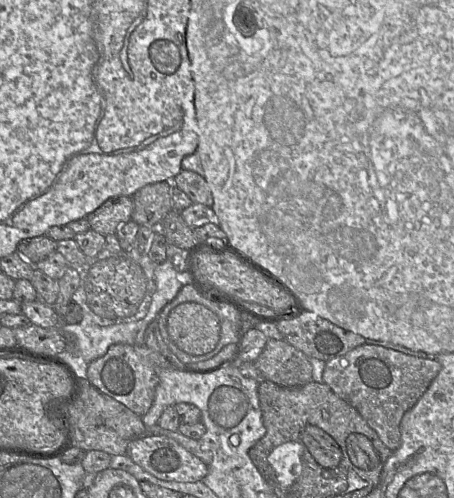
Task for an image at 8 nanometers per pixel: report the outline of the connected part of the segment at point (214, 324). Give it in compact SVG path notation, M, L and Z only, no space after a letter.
M195 302L181 303L171 310L167 331L179 349L195 356L210 353L221 337L218 316L206 306Z

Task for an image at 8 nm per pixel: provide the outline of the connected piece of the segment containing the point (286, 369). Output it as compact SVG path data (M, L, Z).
M268 339L254 363L265 380L280 387L301 387L312 381L310 359L284 339Z

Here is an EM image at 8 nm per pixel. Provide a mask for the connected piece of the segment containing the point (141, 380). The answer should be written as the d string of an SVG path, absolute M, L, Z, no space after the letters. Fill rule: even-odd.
M119 343L112 345L100 358L85 366L87 380L100 392L115 399L138 416L144 416L154 401L161 367L174 367L159 351L146 345Z

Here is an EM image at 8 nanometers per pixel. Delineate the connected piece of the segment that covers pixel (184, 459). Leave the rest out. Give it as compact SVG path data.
M146 434L131 442L126 454L153 476L176 482L202 481L208 466L166 436Z

